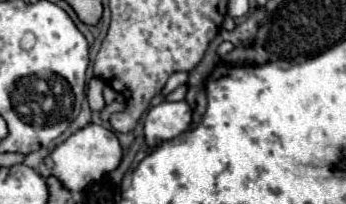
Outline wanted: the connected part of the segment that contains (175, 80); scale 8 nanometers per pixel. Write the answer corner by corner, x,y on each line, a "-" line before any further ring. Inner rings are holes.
176,72
176,74
172,74
172,76
168,78
168,82
166,82
166,86
162,88
162,96
168,96
176,86
184,84
184,82
186,82
186,78
188,78
188,74
186,74
186,72

